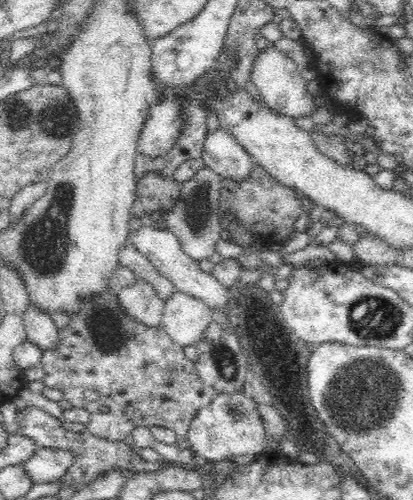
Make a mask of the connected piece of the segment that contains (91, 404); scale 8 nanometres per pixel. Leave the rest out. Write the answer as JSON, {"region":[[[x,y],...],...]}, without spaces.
{"region":[[[108,288],[104,293],[84,298],[83,302],[80,304],[80,309],[70,318],[68,325],[58,332],[57,344],[43,353],[40,363],[45,371],[45,375],[41,380],[45,385],[43,394],[48,396],[48,399],[60,401],[64,409],[74,409],[76,407],[87,409],[90,417],[89,423],[86,424],[86,432],[94,436],[108,438],[108,440],[112,441],[122,441],[123,439],[126,439],[128,435],[135,434],[138,427],[143,426],[144,428],[150,428],[152,426],[157,426],[164,429],[170,429],[177,435],[178,439],[186,440],[186,435],[189,433],[189,428],[194,416],[200,409],[202,409],[202,407],[210,405],[216,392],[214,391],[214,388],[207,386],[200,379],[194,362],[186,358],[181,345],[174,343],[162,327],[148,327],[128,316],[128,314],[124,312],[124,308],[118,304],[118,296],[116,295],[115,291]]]}

